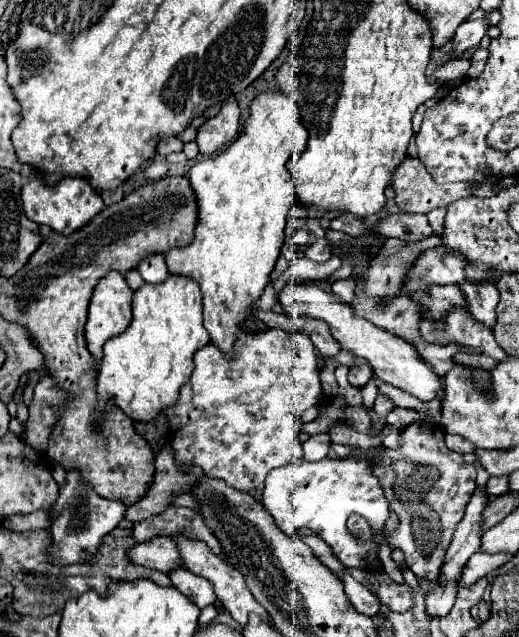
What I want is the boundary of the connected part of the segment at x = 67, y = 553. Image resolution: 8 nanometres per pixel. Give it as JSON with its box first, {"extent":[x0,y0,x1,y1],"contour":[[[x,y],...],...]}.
{"extent":[50,472,126,564],"contour":[[[78,472],[66,474],[66,484],[60,486],[58,504],[54,504],[54,524],[50,528],[50,534],[54,538],[54,546],[50,548],[50,554],[54,562],[70,564],[70,562],[86,562],[96,548],[100,546],[102,538],[116,528],[116,524],[124,518],[126,504],[122,500],[106,500],[98,496],[90,484],[86,484]]]}

